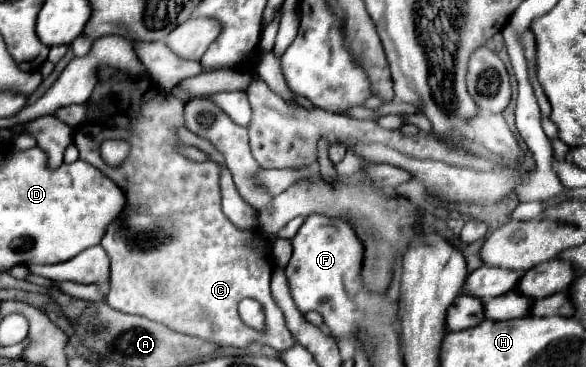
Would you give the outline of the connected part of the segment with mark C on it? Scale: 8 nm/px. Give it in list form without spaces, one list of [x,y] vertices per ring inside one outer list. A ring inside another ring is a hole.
[[[162,95],[160,101],[154,99],[146,105],[142,121],[132,119],[132,131],[82,125],[74,135],[80,159],[106,173],[126,195],[124,211],[106,227],[100,243],[112,263],[108,305],[222,347],[228,347],[228,327],[238,323],[236,327],[246,331],[246,347],[258,343],[286,351],[296,339],[270,295],[270,251],[258,245],[254,229],[238,229],[222,213],[220,165],[212,161],[196,163],[178,153],[182,141],[176,129],[184,127],[182,111],[184,103],[180,99]],[[106,139],[130,141],[132,151],[122,167],[114,169],[102,161],[98,149]],[[246,297],[260,301],[266,315],[266,333],[244,327],[238,317],[232,317],[238,311],[238,303]]]

